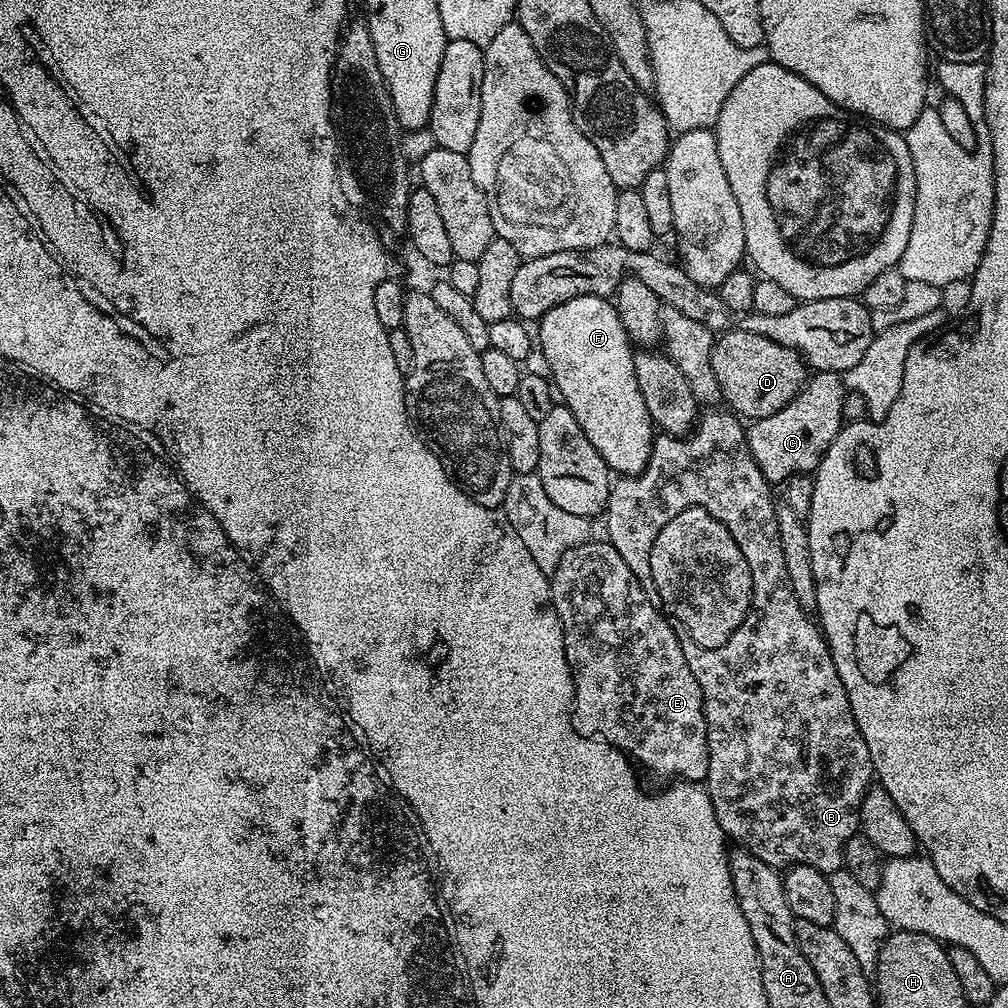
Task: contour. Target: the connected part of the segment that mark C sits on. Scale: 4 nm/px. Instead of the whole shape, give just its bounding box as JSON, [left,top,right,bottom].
[747,372,846,485]

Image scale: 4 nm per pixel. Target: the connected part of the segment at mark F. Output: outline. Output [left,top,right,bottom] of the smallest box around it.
[538,296,654,476]

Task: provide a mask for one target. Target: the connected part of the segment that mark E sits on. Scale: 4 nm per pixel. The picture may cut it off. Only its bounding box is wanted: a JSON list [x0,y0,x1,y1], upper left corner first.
[550,538,708,782]

